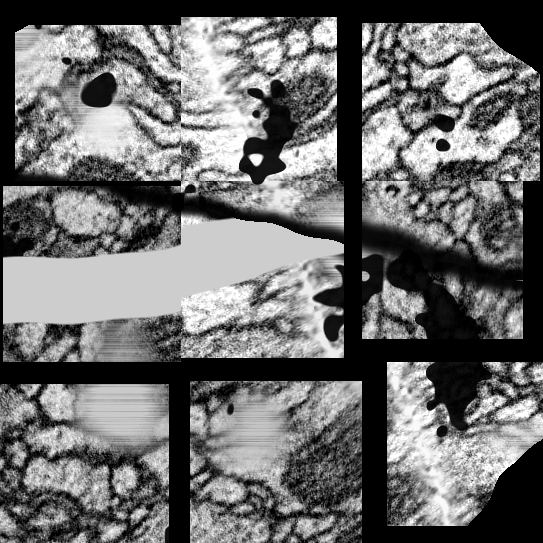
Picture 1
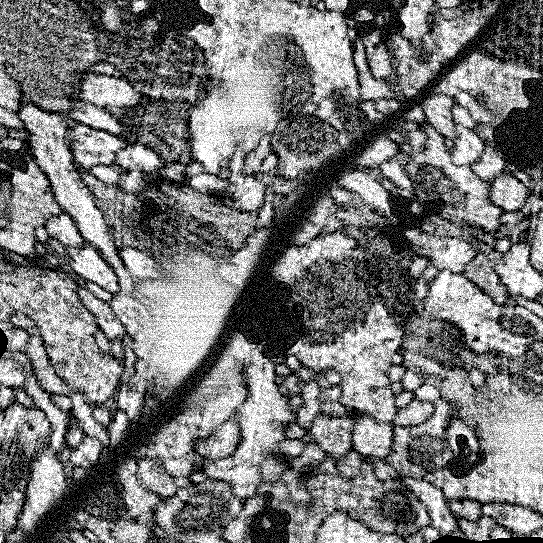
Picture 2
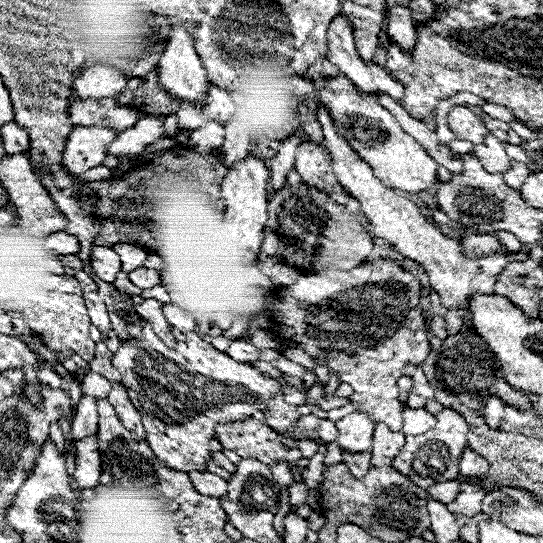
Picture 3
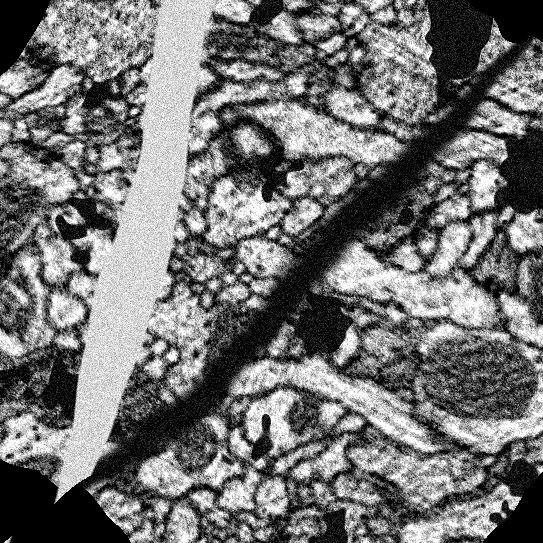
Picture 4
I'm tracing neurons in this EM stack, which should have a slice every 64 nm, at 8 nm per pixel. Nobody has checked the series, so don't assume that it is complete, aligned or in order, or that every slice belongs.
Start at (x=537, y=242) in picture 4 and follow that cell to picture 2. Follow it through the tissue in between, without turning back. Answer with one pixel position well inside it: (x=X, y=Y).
(x=103, y=91)

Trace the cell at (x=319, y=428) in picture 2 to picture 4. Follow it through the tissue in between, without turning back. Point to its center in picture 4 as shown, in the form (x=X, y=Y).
(x=98, y=253)

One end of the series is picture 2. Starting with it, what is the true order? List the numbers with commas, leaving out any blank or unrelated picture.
2, 1, 3, 4

